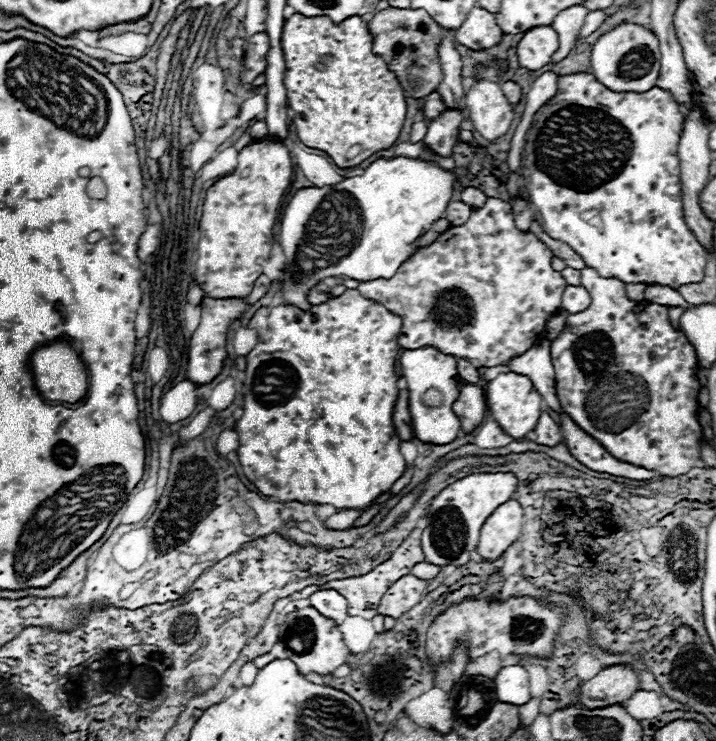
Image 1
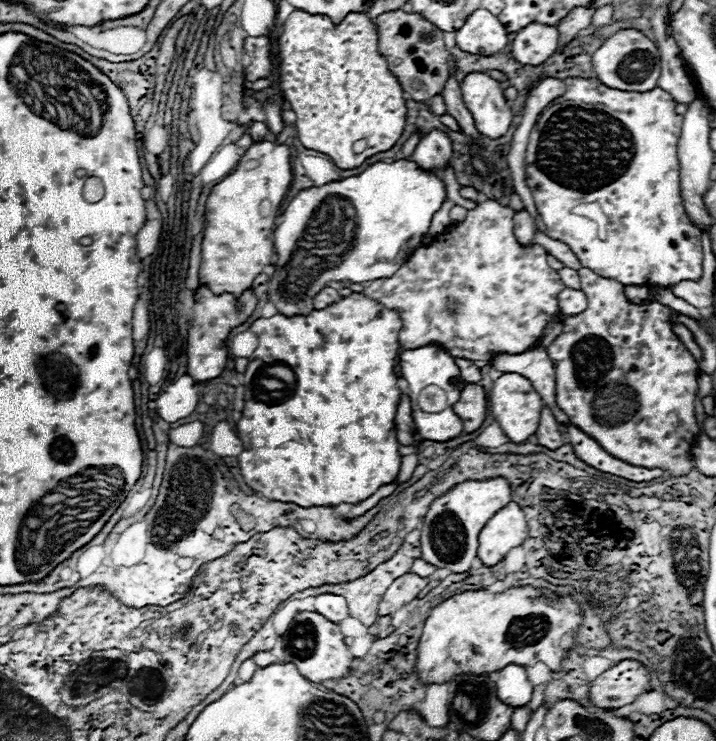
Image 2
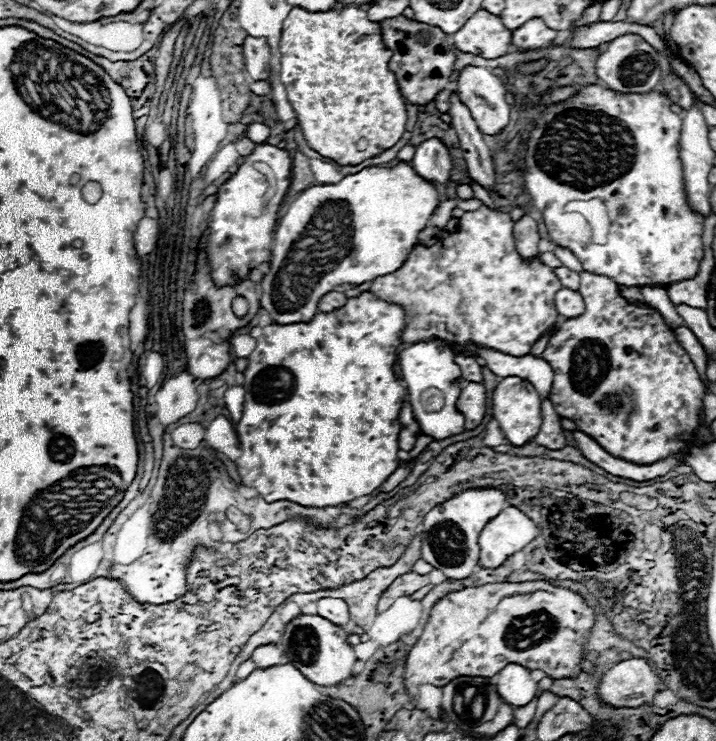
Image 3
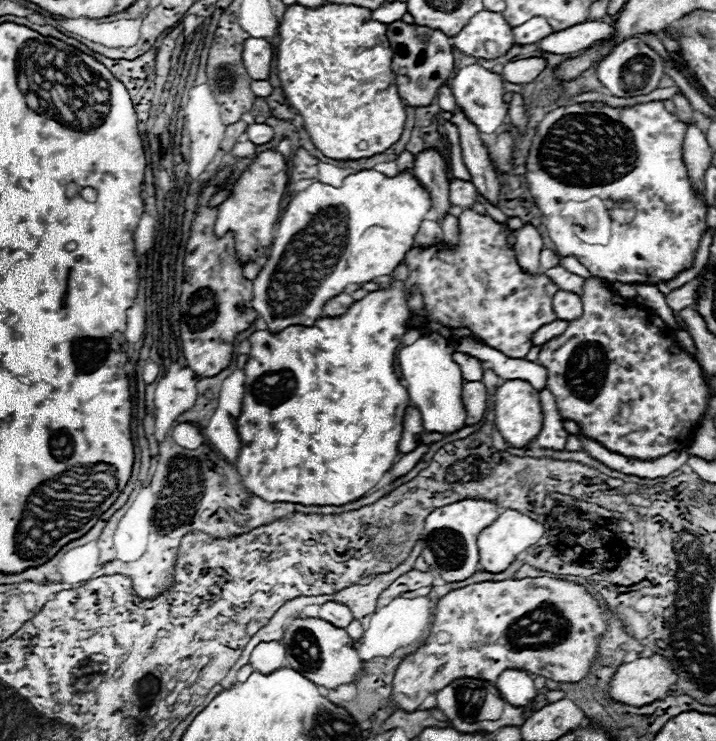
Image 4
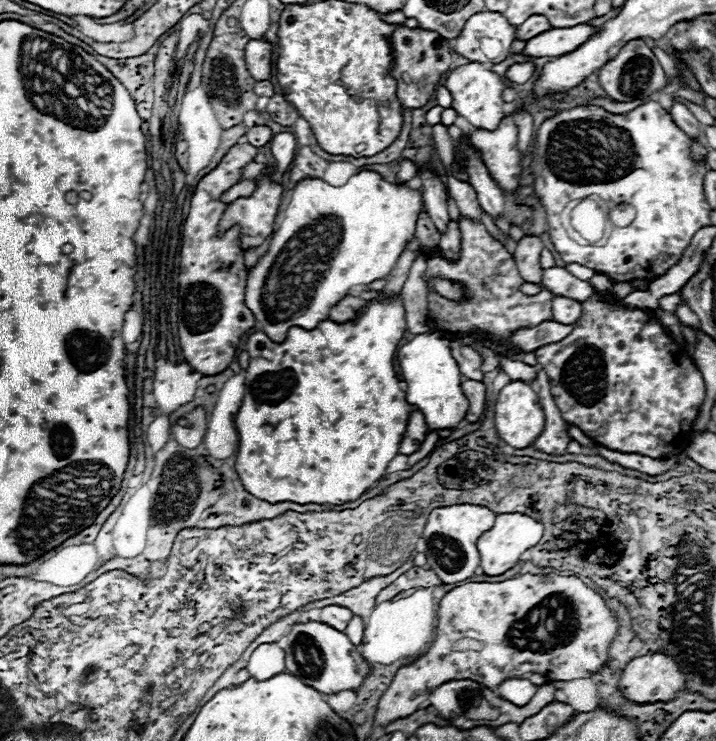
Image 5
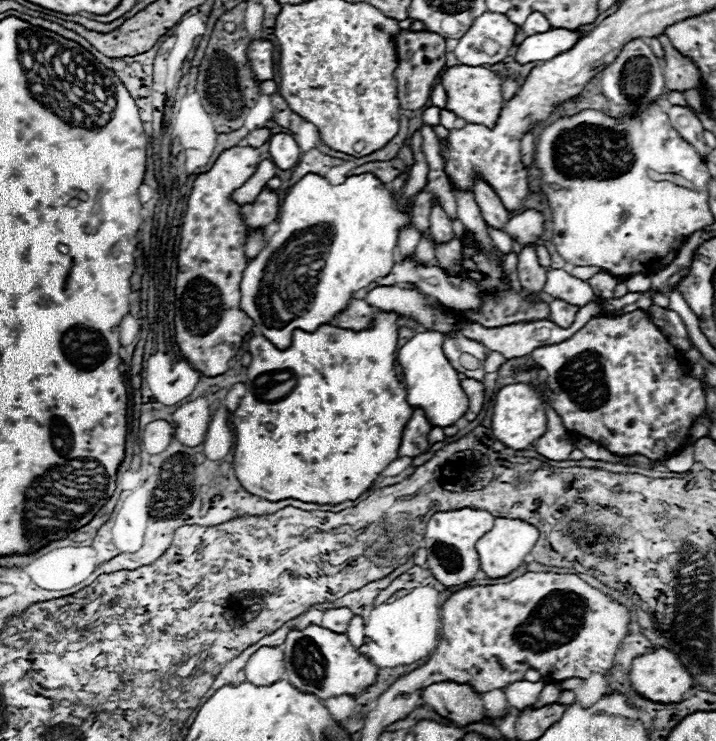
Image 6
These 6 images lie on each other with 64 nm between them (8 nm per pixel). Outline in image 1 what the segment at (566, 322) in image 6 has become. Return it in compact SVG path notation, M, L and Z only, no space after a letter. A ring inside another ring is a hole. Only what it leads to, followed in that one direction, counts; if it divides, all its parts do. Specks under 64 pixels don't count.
M568 286L564 290L564 304L562 310L566 310L568 314L576 314L582 312L584 308L590 306L590 294L586 288L582 286Z

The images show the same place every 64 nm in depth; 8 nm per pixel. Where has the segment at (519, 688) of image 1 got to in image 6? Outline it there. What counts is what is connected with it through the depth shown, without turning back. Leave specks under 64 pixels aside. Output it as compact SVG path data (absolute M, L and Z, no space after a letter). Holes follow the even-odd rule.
M522 680L522 682L514 682L508 688L504 688L504 694L512 708L524 710L524 708L528 708L528 704L534 704L538 700L540 692L544 690L544 684L546 684L544 680L540 680L540 682Z

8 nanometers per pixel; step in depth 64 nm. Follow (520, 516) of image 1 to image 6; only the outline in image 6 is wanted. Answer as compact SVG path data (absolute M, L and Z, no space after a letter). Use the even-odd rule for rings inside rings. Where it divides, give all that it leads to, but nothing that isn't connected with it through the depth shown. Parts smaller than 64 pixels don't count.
M496 518L492 530L476 542L480 570L488 578L508 576L524 562L524 556L534 548L536 540L538 530L532 524Z

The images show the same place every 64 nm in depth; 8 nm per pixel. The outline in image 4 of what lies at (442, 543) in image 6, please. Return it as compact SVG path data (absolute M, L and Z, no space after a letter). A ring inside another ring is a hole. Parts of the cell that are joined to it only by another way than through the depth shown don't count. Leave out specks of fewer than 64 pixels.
M460 500L442 508L436 508L430 512L424 520L424 530L422 530L422 556L428 562L428 566L436 572L446 582L462 582L470 578L478 570L478 546L476 538L492 520L498 516L498 508L492 502L484 500Z

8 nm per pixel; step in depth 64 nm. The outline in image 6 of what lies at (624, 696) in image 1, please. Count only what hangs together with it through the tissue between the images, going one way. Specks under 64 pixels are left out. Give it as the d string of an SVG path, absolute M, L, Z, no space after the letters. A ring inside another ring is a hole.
M656 648L632 662L632 688L652 702L684 700L694 688L692 674L668 648Z

